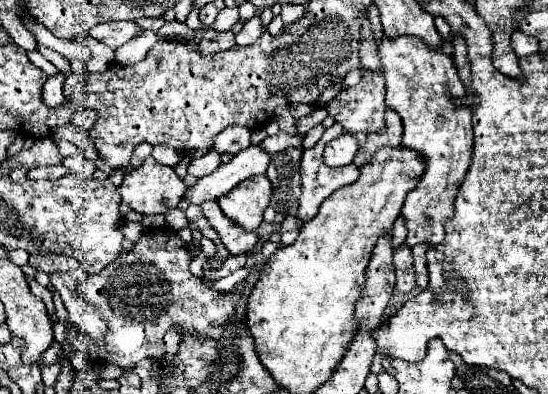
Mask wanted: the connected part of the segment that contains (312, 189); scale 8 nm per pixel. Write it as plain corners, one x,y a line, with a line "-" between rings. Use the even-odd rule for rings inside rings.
335,123
333,127
325,129
323,137
319,139
319,143
317,143
313,149
305,149
305,153
303,153
303,159
301,159
301,199
299,199
299,211
297,211
297,215
295,215
301,223
307,223
309,219
313,219
313,217
317,215
317,211
319,211
319,205
321,205
333,191
337,191
339,187
345,187
345,185
353,183
353,181
359,177
359,169
353,167
353,163
351,163
351,165
345,165
345,167
335,167
335,169
333,169
333,167
325,165
325,161
323,161
323,149
325,149
325,145
327,145
331,139
339,137
341,133
343,133
343,127
341,127
339,123

